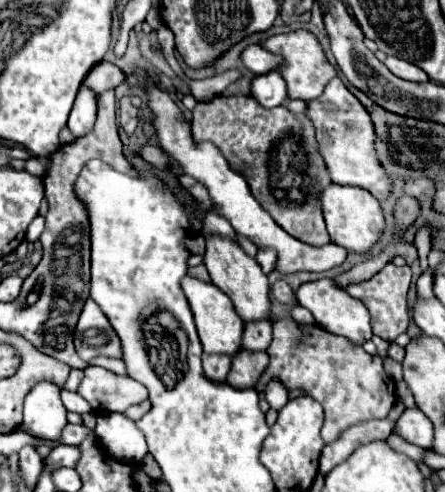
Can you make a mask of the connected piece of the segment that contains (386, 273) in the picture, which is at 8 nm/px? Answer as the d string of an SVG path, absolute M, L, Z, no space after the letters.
M387 263L377 275L373 275L369 281L363 281L359 285L349 285L347 293L355 299L359 299L369 315L371 315L371 327L373 333L379 335L385 341L393 341L397 335L407 331L409 325L409 309L407 309L407 291L411 285L411 269L407 265L395 267L393 263Z

